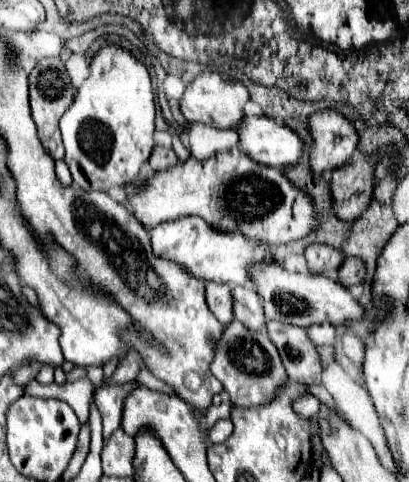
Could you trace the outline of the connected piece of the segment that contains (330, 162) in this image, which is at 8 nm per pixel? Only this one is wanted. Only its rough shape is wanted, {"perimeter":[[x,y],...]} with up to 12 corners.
{"perimeter":[[338,110],[310,116],[310,166],[340,168],[358,148],[358,132]]}

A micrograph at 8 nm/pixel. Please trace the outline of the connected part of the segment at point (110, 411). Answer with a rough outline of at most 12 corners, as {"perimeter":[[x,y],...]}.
{"perimeter":[[138,380],[106,384],[96,390],[104,438],[120,428],[124,400]]}

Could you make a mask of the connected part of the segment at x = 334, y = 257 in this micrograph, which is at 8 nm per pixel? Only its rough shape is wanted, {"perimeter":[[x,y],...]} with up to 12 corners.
{"perimeter":[[326,244],[304,250],[310,272],[338,270],[342,254]]}

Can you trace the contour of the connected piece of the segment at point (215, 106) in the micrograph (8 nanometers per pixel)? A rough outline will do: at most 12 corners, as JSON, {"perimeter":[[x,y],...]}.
{"perimeter":[[202,72],[180,108],[188,122],[238,128],[244,82]]}

